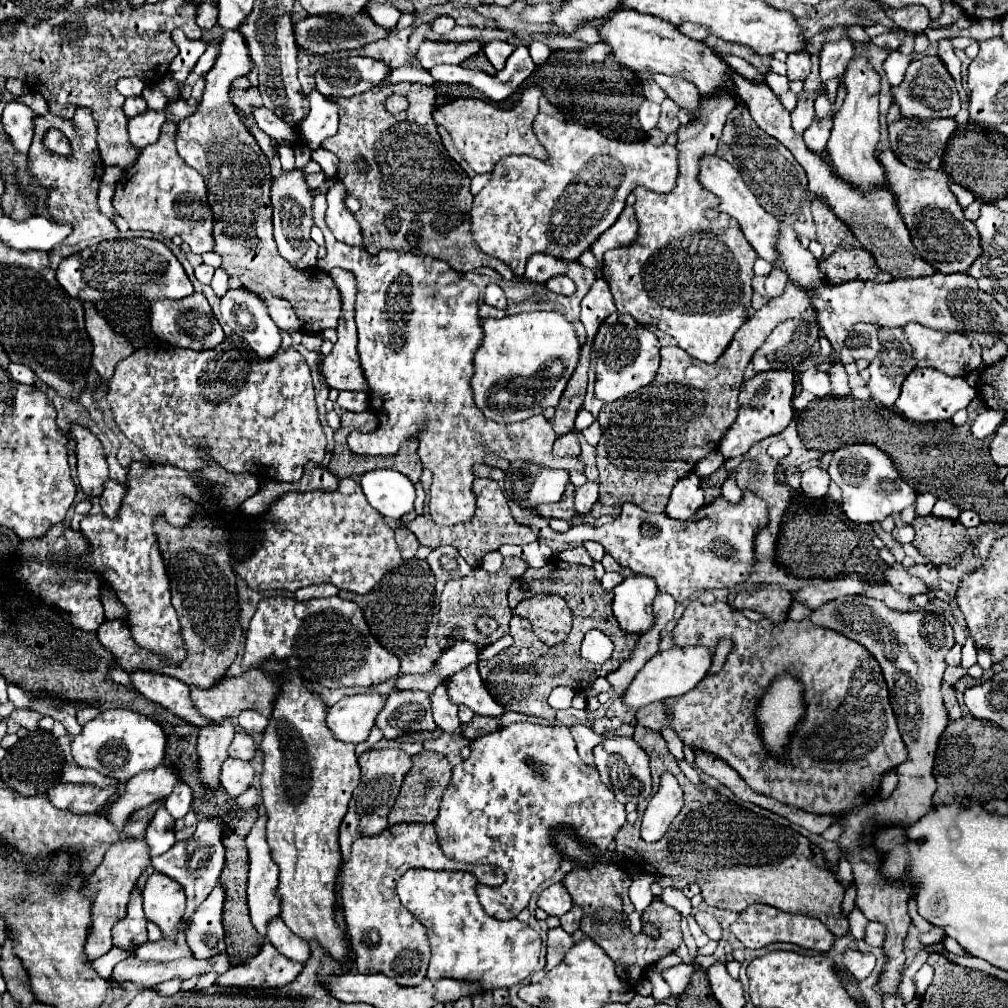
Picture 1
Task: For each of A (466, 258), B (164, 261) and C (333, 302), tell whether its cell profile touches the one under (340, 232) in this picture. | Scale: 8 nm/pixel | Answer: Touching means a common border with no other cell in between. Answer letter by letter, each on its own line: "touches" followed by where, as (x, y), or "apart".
A: touches (360, 229)
B: apart
C: apart

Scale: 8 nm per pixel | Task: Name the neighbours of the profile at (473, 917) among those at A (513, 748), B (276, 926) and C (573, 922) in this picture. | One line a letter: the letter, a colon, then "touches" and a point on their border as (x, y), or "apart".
A: touches (486, 910)
B: apart
C: apart

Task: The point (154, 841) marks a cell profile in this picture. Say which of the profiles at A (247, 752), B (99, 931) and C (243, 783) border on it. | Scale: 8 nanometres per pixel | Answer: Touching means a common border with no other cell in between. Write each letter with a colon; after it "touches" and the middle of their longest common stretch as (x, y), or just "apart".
A: apart
B: touches (148, 848)
C: apart

